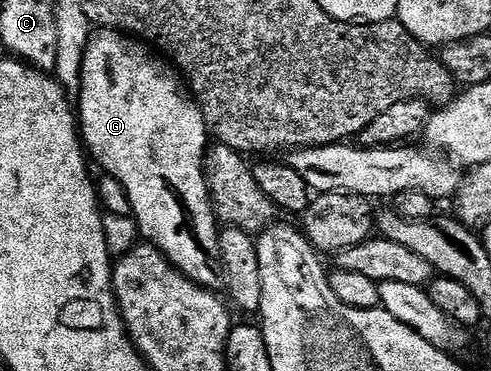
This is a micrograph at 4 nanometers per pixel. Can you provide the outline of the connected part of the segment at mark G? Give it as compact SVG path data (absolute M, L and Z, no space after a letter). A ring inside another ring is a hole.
M107 28L95 31L89 38L87 52L83 58L83 83L78 95L78 122L82 131L82 140L95 160L105 169L104 172L119 180L126 188L132 205L132 217L140 228L140 233L151 245L156 246L164 253L176 269L183 272L187 278L194 280L200 286L216 288L222 282L222 261L220 258L220 230L216 207L212 205L212 191L208 189L208 176L206 173L206 159L210 148L210 131L201 112L200 106L191 95L180 72L169 61L160 57L147 43L140 41L133 35L123 31Z

